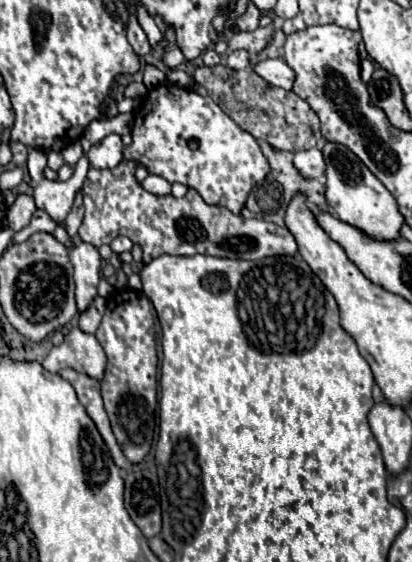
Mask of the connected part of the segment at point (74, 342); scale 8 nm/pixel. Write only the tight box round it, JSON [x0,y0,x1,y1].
[43,326,107,380]

